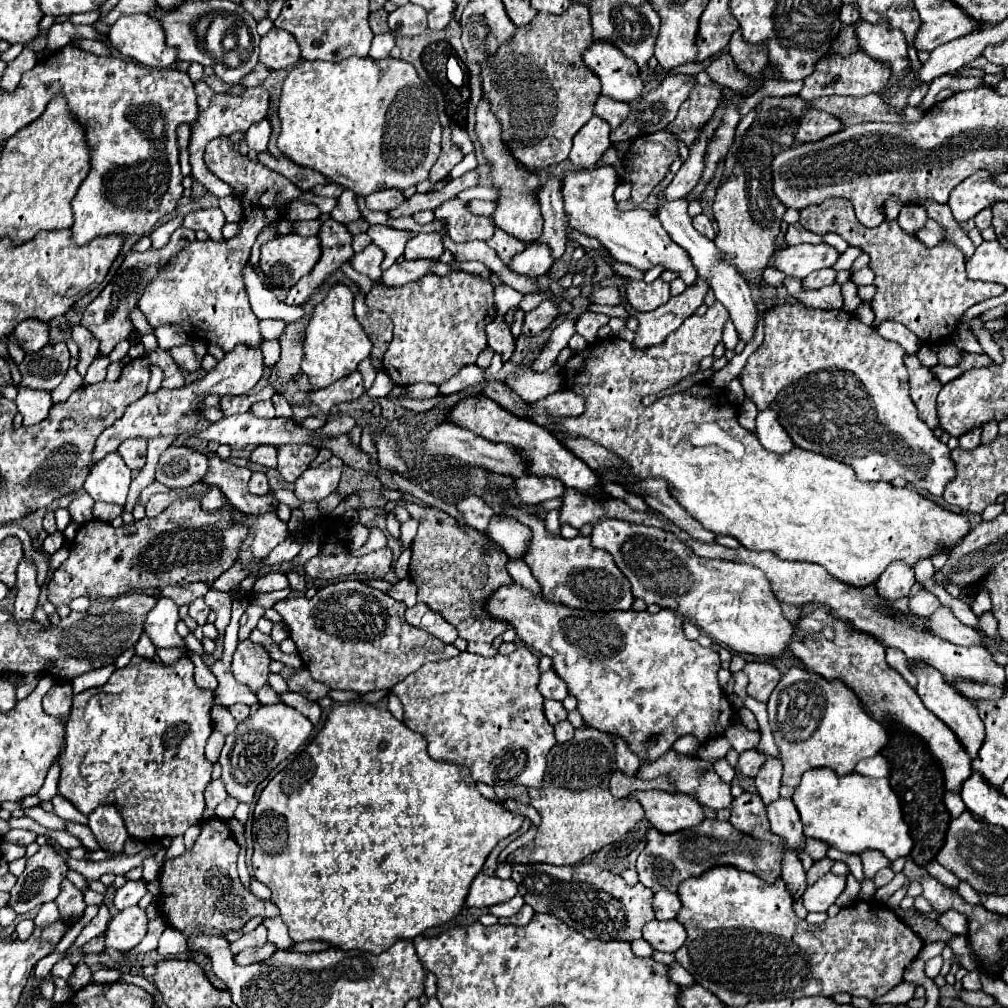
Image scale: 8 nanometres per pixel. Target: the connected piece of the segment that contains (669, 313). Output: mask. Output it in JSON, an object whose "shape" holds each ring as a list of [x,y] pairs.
{"shape":[[[703,278],[697,280],[695,286],[689,286],[681,296],[671,298],[667,304],[659,306],[653,312],[639,312],[626,304],[627,312],[639,320],[639,328],[635,330],[635,340],[631,342],[633,348],[649,348],[663,342],[673,330],[677,330],[685,318],[689,318],[695,308],[703,304],[705,292],[709,290]]]}

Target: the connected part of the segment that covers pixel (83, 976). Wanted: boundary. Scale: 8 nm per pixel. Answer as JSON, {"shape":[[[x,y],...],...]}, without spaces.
{"shape":[[[79,960],[79,964],[75,966],[75,972],[71,974],[71,978],[67,980],[67,984],[69,984],[69,988],[71,990],[79,990],[79,988],[83,988],[85,984],[89,984],[91,982],[91,970],[89,970],[89,966],[83,962],[83,960]]]}

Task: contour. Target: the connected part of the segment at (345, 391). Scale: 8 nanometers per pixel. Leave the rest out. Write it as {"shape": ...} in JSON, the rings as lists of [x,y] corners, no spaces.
{"shape":[[[355,370],[353,374],[345,376],[343,380],[337,380],[335,384],[323,388],[323,390],[317,390],[317,392],[309,392],[309,398],[311,398],[311,404],[315,408],[319,408],[321,412],[329,412],[331,406],[339,404],[339,402],[351,402],[351,400],[357,400],[361,394],[365,392],[363,388],[363,376],[359,370]]]}

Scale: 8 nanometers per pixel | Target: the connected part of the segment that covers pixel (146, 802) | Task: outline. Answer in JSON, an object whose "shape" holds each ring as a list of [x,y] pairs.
{"shape":[[[133,656],[129,666],[115,670],[105,686],[77,694],[65,724],[65,752],[59,756],[59,794],[85,816],[97,806],[113,804],[119,808],[129,836],[143,842],[183,836],[191,824],[197,824],[205,810],[203,788],[211,780],[211,762],[205,758],[205,742],[213,732],[213,692],[195,686],[193,668],[191,658],[181,658],[175,666],[165,666]]]}

